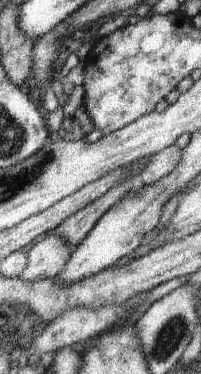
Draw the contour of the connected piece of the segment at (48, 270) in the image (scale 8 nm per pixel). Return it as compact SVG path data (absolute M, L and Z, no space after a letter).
M52 234L46 236L25 254L27 266L18 278L26 283L54 279L68 263L73 250L63 239Z

